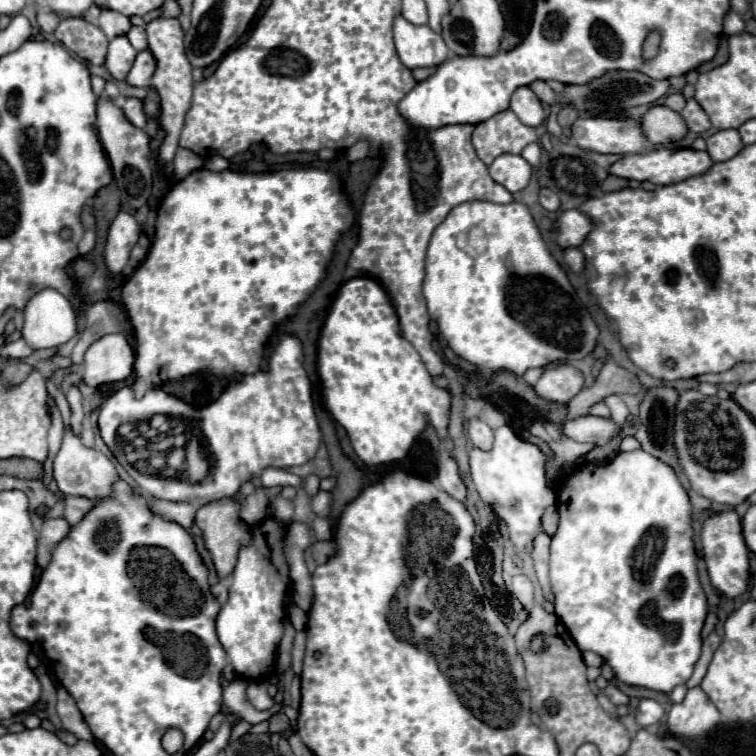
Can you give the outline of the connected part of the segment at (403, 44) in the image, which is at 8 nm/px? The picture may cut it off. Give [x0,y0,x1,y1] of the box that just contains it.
[394,17,450,69]

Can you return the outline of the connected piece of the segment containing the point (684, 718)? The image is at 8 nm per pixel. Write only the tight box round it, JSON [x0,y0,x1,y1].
[666,687,720,737]

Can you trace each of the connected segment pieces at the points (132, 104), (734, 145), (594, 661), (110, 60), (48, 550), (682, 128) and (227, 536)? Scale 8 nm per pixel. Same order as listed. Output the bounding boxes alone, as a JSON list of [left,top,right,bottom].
[[122,97,148,129],[706,129,744,161],[584,654,604,681],[104,35,138,81],[36,519,70,569],[644,107,688,145],[194,499,250,577]]

